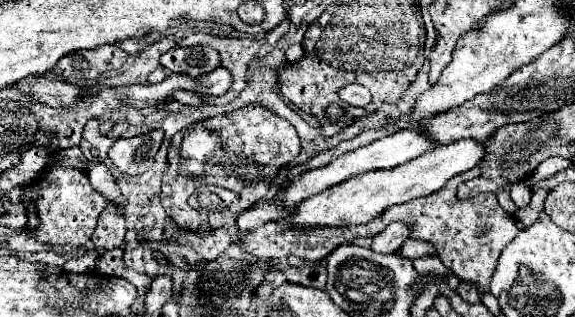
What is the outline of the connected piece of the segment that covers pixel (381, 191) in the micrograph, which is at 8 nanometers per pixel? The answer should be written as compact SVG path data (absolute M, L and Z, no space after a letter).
M457 139L447 145L437 145L431 153L419 155L399 167L387 169L387 171L367 171L363 175L355 175L343 183L337 183L335 187L329 187L309 199L303 201L303 207L299 207L299 215L291 219L291 225L327 225L327 227L345 227L345 225L359 225L369 223L377 215L383 213L383 209L407 203L417 197L425 197L433 191L439 191L451 177L461 175L473 167L477 167L485 159L485 141L477 139Z

